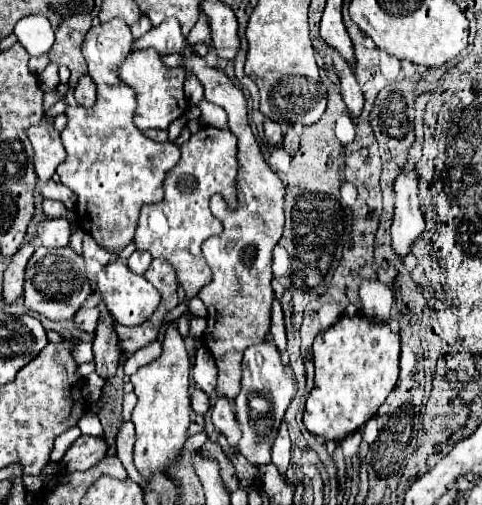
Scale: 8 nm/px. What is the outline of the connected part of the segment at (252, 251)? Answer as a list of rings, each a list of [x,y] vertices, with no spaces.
[[[167,18],[161,26],[155,26],[155,28],[151,28],[151,32],[137,38],[135,48],[153,48],[161,56],[167,56],[167,54],[173,54],[173,52],[181,50],[183,56],[185,56],[185,68],[191,68],[191,72],[195,72],[195,76],[199,78],[199,82],[205,88],[205,100],[221,106],[227,112],[229,130],[239,140],[239,172],[237,172],[237,184],[235,184],[235,188],[237,188],[237,208],[235,210],[228,209],[224,199],[219,194],[211,196],[211,212],[221,220],[225,230],[223,230],[221,236],[215,236],[215,238],[209,238],[209,240],[203,242],[203,256],[205,256],[207,264],[213,270],[213,280],[211,280],[211,284],[207,284],[199,292],[199,298],[207,306],[207,330],[203,334],[203,344],[213,354],[213,358],[217,362],[217,368],[219,368],[217,394],[225,396],[227,400],[235,400],[235,396],[241,390],[243,352],[245,352],[245,348],[263,342],[269,328],[271,328],[271,304],[275,300],[273,290],[271,290],[271,278],[273,278],[271,276],[271,252],[273,252],[273,248],[277,246],[277,242],[281,240],[281,234],[283,234],[283,196],[285,196],[285,188],[283,188],[283,182],[279,180],[279,176],[263,160],[259,144],[253,138],[253,132],[247,124],[247,106],[245,106],[243,92],[221,70],[209,68],[209,64],[203,58],[191,54],[191,48],[185,44],[185,36],[181,34],[179,22],[175,18]]]

